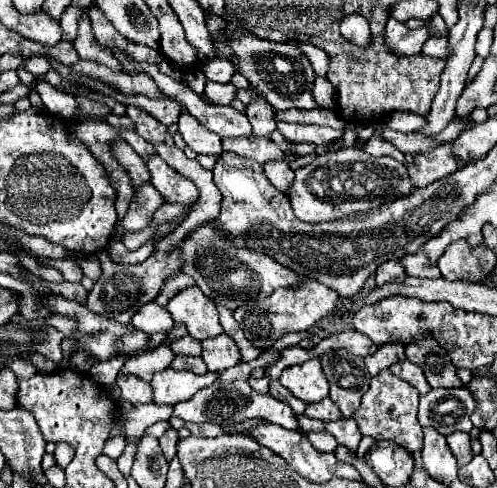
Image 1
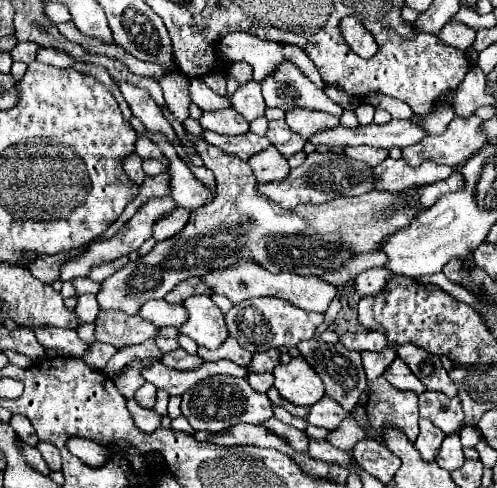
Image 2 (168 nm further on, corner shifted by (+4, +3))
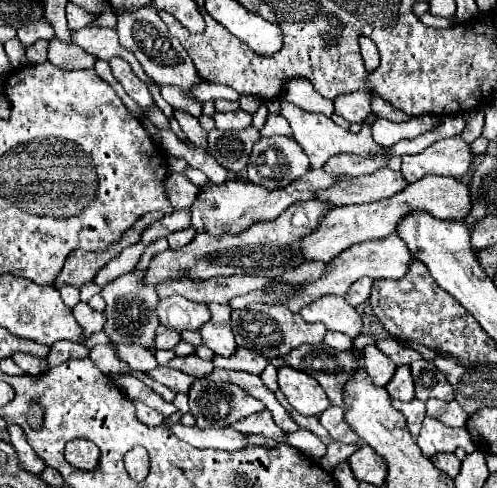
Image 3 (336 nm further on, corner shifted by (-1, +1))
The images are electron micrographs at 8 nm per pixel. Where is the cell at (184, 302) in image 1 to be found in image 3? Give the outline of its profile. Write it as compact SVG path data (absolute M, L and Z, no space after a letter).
M209 304L211 320L201 326L203 344L209 346L219 356L231 356L237 350L233 330L229 324L231 308L227 304Z

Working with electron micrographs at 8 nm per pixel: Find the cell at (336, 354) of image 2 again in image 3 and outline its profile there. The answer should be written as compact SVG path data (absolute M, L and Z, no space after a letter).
M321 342L315 346L295 348L287 356L283 356L283 362L285 366L313 376L327 392L331 404L343 406L343 384L355 370L357 354L349 350L341 352Z

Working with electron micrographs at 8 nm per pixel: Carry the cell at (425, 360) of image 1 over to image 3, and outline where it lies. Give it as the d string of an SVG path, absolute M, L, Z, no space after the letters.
M417 360L411 364L411 376L415 382L415 398L427 402L429 398L439 398L445 402L453 400L453 390L447 378L427 360Z

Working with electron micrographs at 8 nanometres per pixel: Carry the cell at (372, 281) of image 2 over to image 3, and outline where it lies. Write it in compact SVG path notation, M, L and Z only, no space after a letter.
M361 278L361 280L357 280L357 282L349 288L349 292L345 295L345 300L353 307L359 306L361 302L365 302L365 300L369 298L369 294L371 294L371 284L373 284L371 278Z

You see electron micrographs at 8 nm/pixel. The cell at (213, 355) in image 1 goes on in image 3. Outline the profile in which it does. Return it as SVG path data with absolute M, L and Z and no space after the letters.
M239 348L229 358L215 356L213 358L213 366L227 368L227 370L243 370L243 372L249 372L249 374L261 374L265 370L265 366L267 366L267 360L261 358L259 354L253 354L251 350Z

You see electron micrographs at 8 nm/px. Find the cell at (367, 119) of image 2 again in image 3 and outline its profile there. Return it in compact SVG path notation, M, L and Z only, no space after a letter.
M281 100L281 116L287 118L287 122L291 124L293 138L299 142L299 146L309 156L311 168L321 168L335 154L357 154L357 156L367 156L367 154L375 154L377 156L377 154L385 154L385 150L373 142L371 128L369 126L363 126L359 134L353 134L349 130L339 128L331 118L327 118L323 114L305 112L299 106L293 106L291 102L285 102L285 100Z

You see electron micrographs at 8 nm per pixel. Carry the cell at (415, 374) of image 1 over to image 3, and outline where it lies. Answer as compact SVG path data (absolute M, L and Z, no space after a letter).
M399 366L395 376L385 388L393 400L403 400L403 402L413 400L415 392L413 392L413 378L409 374L409 366Z

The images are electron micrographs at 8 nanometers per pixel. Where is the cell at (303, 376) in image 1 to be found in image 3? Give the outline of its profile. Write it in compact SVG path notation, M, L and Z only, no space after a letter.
M281 366L279 370L279 388L289 400L289 404L303 416L319 416L331 404L327 394L305 372L293 370L289 366Z

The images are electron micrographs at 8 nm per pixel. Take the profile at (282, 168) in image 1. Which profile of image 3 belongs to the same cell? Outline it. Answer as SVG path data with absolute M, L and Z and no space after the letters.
M289 136L261 138L249 156L247 178L267 190L285 188L309 170L309 158Z

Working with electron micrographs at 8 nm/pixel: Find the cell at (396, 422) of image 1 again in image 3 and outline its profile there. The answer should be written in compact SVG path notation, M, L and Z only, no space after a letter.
M415 398L409 400L409 402L397 402L397 400L393 400L393 406L395 406L399 412L405 414L405 418L407 418L407 428L409 428L411 436L417 438L419 428L421 428L421 422L423 422L423 418L425 418L425 402L415 400Z

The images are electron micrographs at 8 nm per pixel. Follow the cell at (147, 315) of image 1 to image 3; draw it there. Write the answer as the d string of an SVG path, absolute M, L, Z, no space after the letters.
M169 296L159 300L157 316L161 318L163 326L173 330L199 330L205 322L209 322L211 314L205 304L191 302L183 296Z

